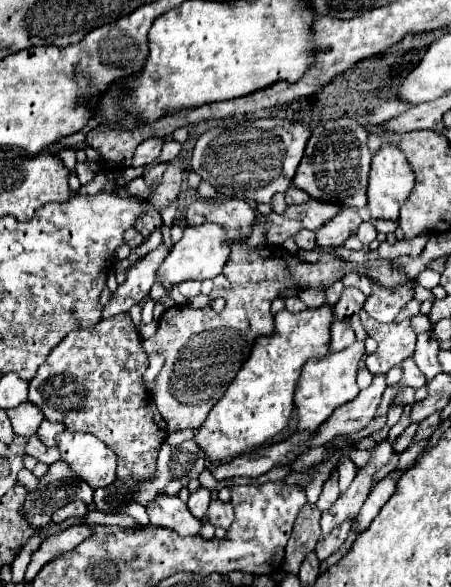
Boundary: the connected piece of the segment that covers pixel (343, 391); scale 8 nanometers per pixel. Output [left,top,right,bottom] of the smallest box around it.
[296,343,364,431]

